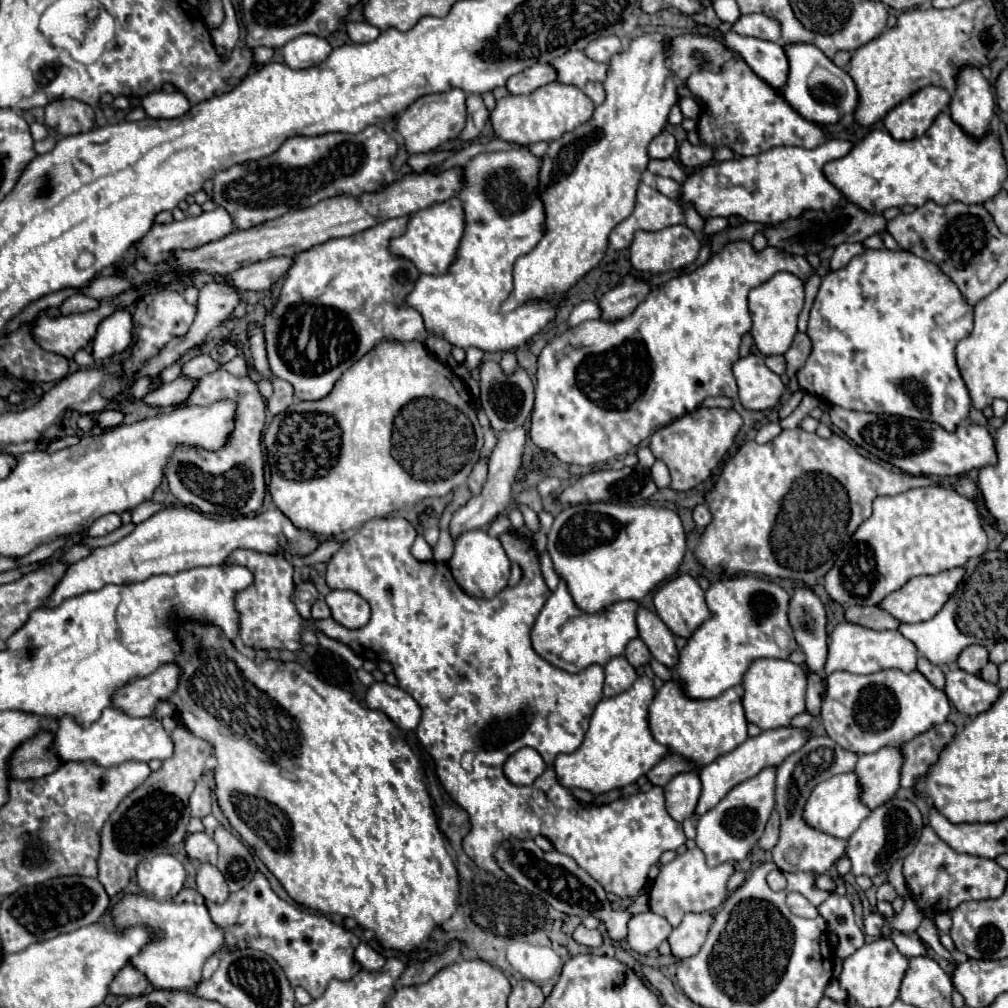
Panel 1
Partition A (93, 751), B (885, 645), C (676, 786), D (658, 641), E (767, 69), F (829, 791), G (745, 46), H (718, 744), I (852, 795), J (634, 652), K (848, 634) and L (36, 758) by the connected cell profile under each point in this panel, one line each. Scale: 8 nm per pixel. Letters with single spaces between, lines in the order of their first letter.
A
B K
C
D
E G
F I
H
J
L

